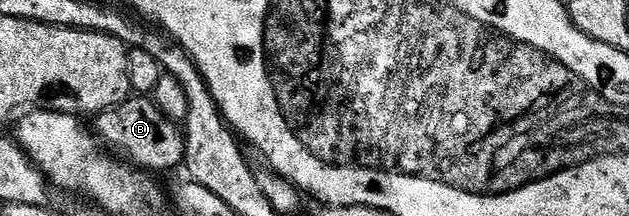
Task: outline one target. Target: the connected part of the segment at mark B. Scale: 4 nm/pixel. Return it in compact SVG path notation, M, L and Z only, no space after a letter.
M130 97L117 107L108 107L105 111L100 112L96 119L96 134L106 144L109 142L111 146L118 147L122 151L120 152L122 156L130 155L130 157L125 157L132 160L138 168L154 167L160 173L165 173L170 168L175 168L183 163L185 136L182 128L168 115L163 114L152 98Z

